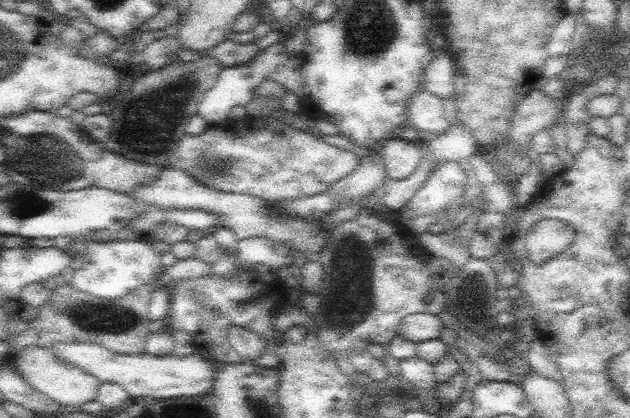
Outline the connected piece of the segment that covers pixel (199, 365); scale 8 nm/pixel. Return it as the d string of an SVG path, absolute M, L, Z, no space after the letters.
M98 343L53 344L49 347L59 359L69 361L91 373L101 383L117 383L133 397L154 397L156 400L176 397L202 396L210 393L216 376L214 358L205 358L198 352L179 357L174 353L154 356L147 353L133 355L117 353Z

